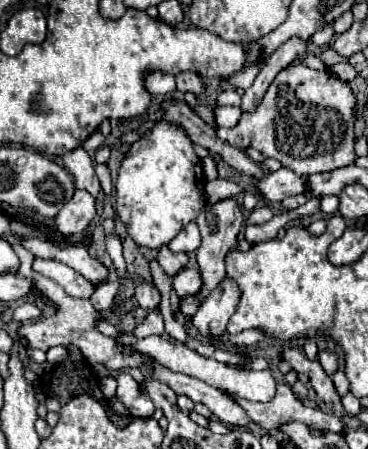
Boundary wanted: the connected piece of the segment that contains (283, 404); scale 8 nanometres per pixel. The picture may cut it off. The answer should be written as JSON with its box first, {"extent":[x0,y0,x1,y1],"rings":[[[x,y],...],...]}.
{"extent":[235,383,343,433],"rings":[[[277,383],[275,397],[267,403],[243,401],[241,397],[235,397],[235,401],[247,411],[247,415],[251,417],[253,423],[257,423],[259,427],[263,427],[267,431],[279,429],[281,425],[291,423],[291,421],[301,421],[321,433],[327,433],[327,431],[339,433],[343,429],[341,421],[337,421],[335,417],[323,413],[321,409],[311,409],[303,401],[297,401],[287,383]]]}

